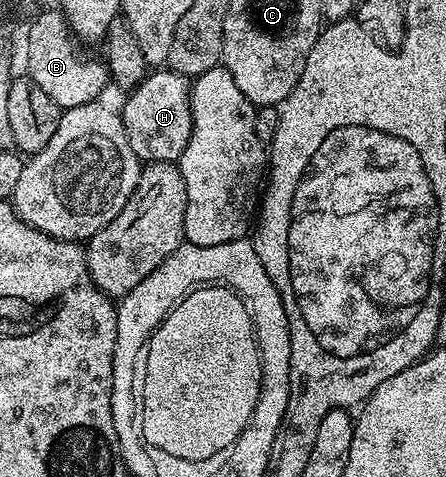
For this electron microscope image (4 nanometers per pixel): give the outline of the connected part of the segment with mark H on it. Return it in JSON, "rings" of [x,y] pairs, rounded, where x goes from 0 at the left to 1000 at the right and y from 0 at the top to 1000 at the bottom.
{"rings":[[[352,143],[327,153],[318,172],[289,191],[280,224],[269,224],[267,237],[280,283],[294,302],[294,319],[303,319],[318,342],[404,342],[419,294],[428,294],[433,266],[426,195],[426,166],[377,143]]]}

